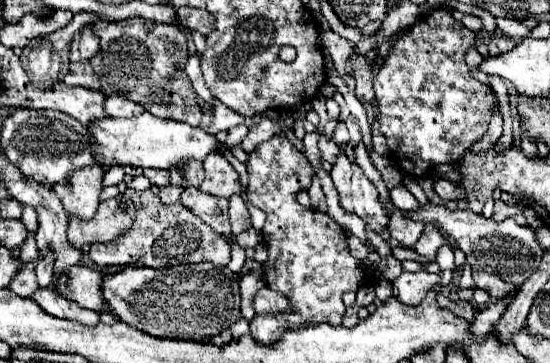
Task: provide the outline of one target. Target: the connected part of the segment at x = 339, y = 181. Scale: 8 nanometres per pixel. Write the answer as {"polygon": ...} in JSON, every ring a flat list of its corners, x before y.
{"polygon":[[340,150,340,156,336,160,336,164,330,170,332,182,340,194,340,204,352,212,352,188,350,188,350,176,352,176,352,164,346,156,344,150]]}

